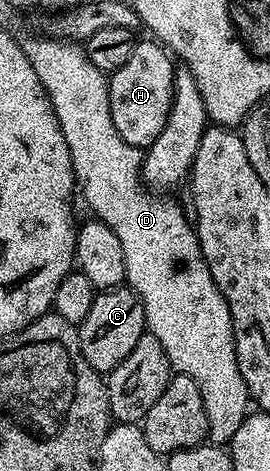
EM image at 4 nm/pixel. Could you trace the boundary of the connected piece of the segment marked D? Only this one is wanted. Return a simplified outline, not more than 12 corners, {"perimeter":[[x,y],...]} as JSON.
{"perimeter":[[22,46],[78,191],[207,435],[249,414],[229,306],[188,213],[141,183],[86,47]]}

